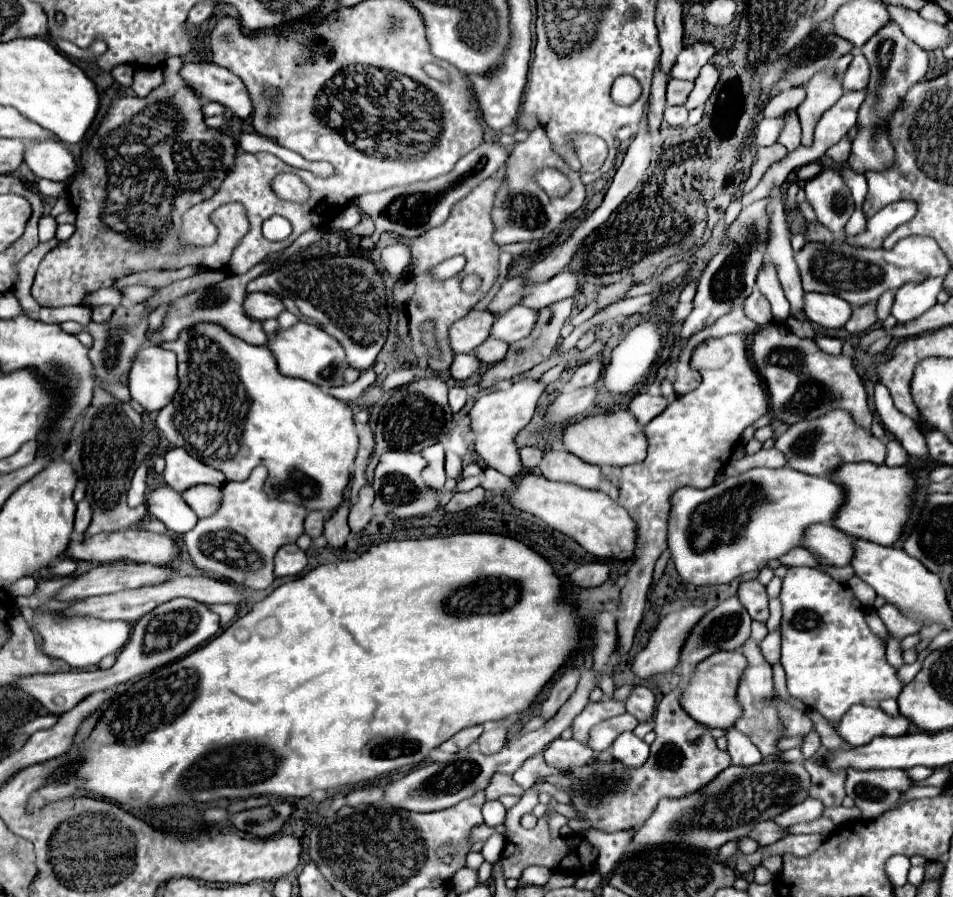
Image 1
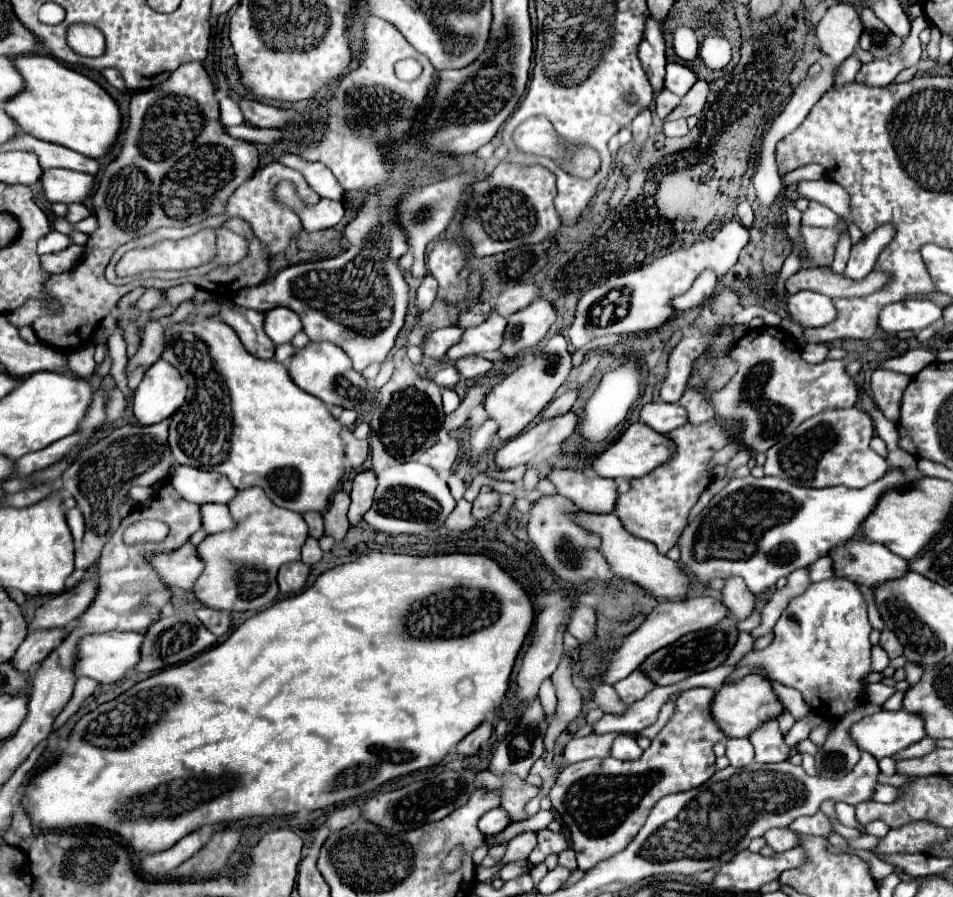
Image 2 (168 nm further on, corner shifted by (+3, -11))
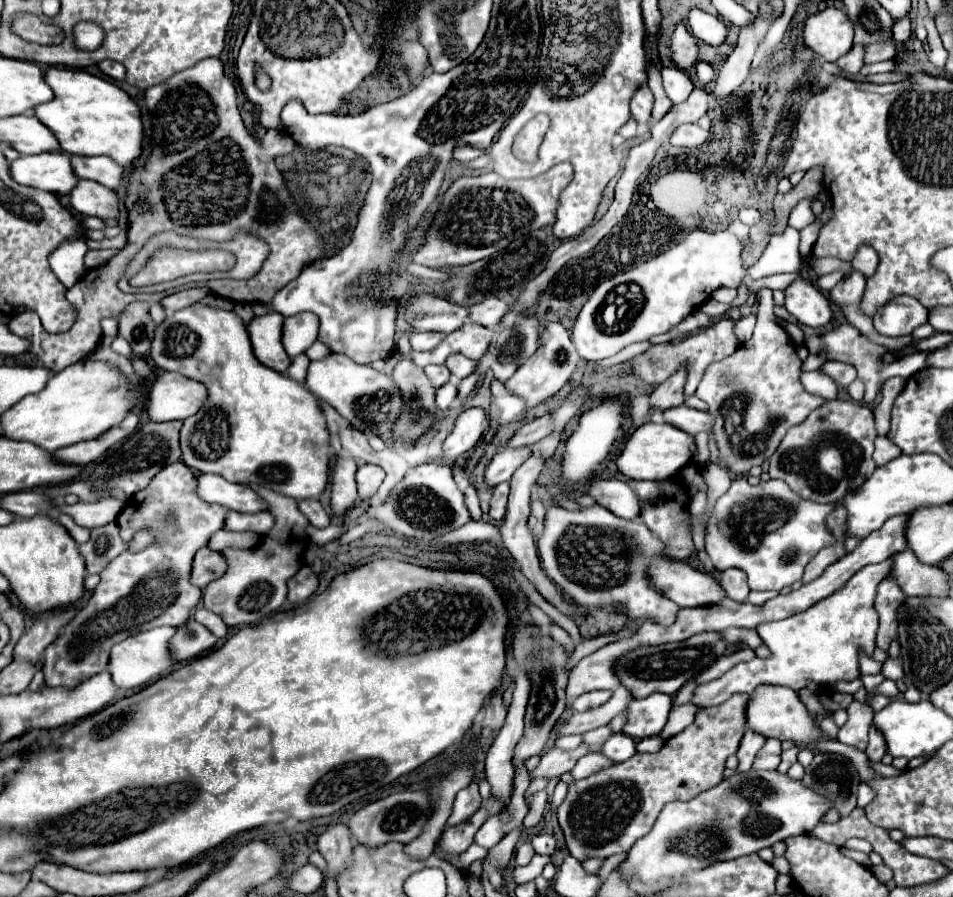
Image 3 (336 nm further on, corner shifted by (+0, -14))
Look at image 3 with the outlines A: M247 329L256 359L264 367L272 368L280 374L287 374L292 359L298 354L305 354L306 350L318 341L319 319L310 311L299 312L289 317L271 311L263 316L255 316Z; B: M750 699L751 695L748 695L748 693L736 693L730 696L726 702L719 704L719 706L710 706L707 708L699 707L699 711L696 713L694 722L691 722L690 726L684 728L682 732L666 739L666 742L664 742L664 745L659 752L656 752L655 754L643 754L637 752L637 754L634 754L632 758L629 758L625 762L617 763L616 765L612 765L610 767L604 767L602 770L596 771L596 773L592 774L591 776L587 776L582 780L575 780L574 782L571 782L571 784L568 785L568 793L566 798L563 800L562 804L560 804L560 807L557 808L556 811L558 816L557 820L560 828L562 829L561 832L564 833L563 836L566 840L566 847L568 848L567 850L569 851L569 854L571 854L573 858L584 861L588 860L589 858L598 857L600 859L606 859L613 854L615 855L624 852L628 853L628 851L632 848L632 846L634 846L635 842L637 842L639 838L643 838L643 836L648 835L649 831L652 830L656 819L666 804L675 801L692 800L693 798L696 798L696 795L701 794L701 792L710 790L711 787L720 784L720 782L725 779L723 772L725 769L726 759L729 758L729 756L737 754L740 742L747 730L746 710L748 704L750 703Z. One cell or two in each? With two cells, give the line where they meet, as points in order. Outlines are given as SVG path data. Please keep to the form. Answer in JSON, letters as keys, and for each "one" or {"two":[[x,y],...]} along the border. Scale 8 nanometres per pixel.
{"A":{"two":[[285,317],[283,319],[281,341],[287,355],[291,359]]},"B":"one"}

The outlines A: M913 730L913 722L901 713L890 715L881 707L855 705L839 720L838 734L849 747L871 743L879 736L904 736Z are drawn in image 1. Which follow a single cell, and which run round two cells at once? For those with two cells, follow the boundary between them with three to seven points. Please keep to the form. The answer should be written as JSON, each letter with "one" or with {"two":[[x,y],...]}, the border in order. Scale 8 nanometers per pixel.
{"A":"one"}

